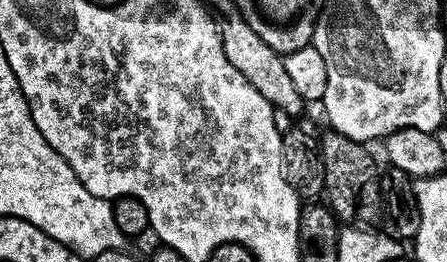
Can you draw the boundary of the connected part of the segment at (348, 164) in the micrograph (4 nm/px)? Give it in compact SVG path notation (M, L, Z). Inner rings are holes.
M326 130L325 136L320 136L319 146L321 160L325 166L325 189L328 206L333 208L333 214L342 224L354 222L353 210L357 207L356 222L361 225L373 225L382 218L383 204L381 202L381 180L377 163L373 160L370 148L364 143L357 143L351 137L343 137L338 131Z

